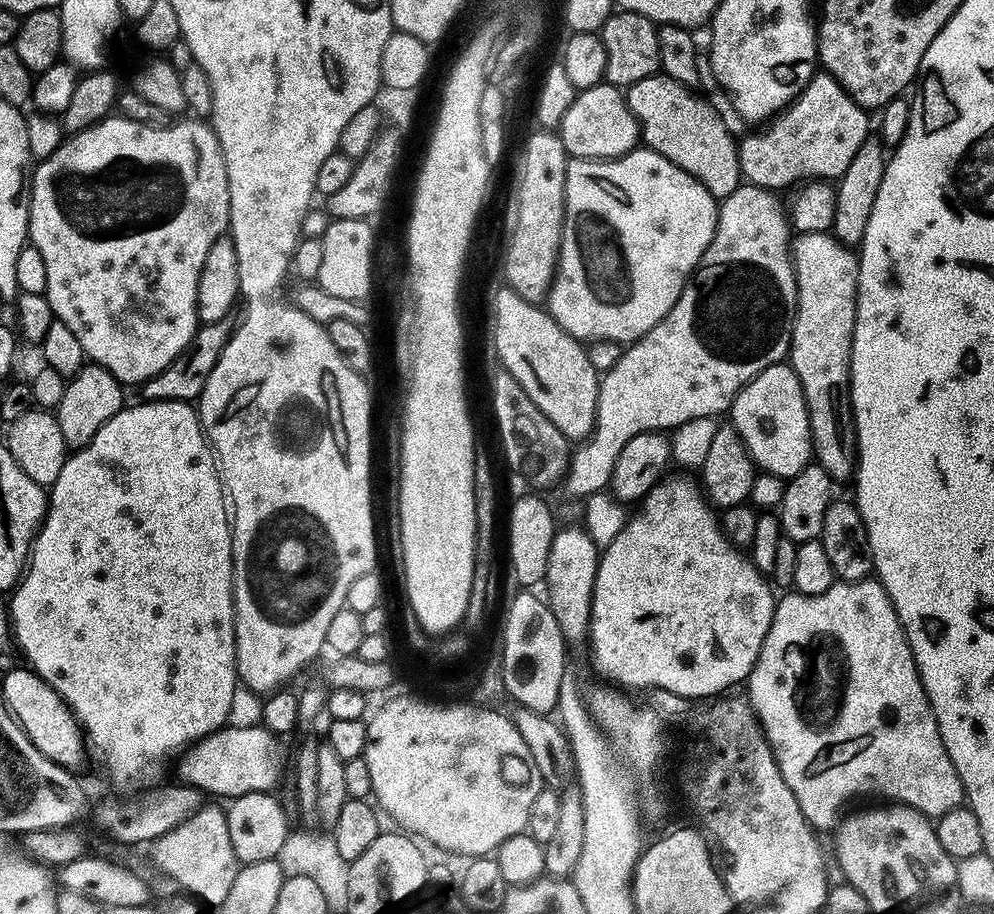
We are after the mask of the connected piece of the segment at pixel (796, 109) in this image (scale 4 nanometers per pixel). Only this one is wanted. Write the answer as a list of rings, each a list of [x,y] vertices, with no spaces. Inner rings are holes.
[[[817,74],[783,112],[772,117],[765,132],[752,132],[739,141],[740,175],[747,183],[769,190],[791,189],[799,182],[815,178],[824,182],[839,181],[840,176],[846,174],[846,166],[850,166],[854,154],[858,154],[858,146],[870,138],[868,116],[869,113],[856,105],[854,98],[850,98],[833,76]]]

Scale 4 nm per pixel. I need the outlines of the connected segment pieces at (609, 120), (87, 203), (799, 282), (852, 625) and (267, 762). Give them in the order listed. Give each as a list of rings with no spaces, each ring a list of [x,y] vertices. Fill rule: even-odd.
[[[607,82],[581,89],[563,116],[558,129],[560,140],[573,159],[616,159],[633,151],[640,140],[639,124],[621,89]]]
[[[109,114],[96,124],[90,125],[88,129],[82,129],[81,132],[69,135],[48,158],[35,165],[34,171],[30,176],[28,235],[30,237],[31,247],[39,250],[42,254],[42,262],[46,262],[46,278],[48,279],[48,291],[46,295],[52,307],[52,315],[66,326],[70,326],[70,330],[74,330],[74,334],[78,334],[78,342],[82,342],[82,350],[84,351],[85,357],[91,363],[101,364],[106,370],[110,370],[110,374],[114,374],[114,378],[118,378],[120,383],[125,386],[131,386],[131,384],[143,386],[147,380],[154,378],[162,370],[166,370],[166,366],[170,366],[170,362],[174,362],[174,358],[178,358],[178,354],[182,354],[182,350],[186,350],[186,346],[194,338],[198,327],[198,317],[196,315],[198,278],[202,270],[202,262],[206,262],[206,250],[210,250],[210,246],[216,241],[217,236],[229,231],[228,203],[230,202],[230,194],[228,193],[228,175],[226,174],[226,160],[222,154],[222,146],[218,142],[216,131],[212,129],[211,123],[204,121],[203,124],[200,121],[203,119],[192,119],[196,120],[180,120],[177,124],[170,125],[169,128],[155,128],[156,124],[152,122],[140,123],[138,121],[128,120],[127,117],[121,114]]]
[[[801,232],[790,248],[796,270],[796,317],[787,363],[801,382],[808,406],[812,451],[833,481],[851,481],[856,471],[856,424],[852,420],[852,335],[856,321],[856,279],[860,273],[857,253],[828,232]]]
[[[875,578],[845,580],[832,584],[830,590],[826,590],[826,594],[814,594],[813,596],[803,596],[798,591],[781,595],[776,602],[770,630],[762,642],[762,650],[746,681],[747,688],[746,699],[756,712],[756,719],[759,720],[760,729],[763,730],[764,736],[772,748],[778,770],[782,774],[786,786],[790,786],[794,798],[800,803],[805,820],[812,825],[813,829],[821,830],[820,828],[828,827],[831,829],[838,820],[836,811],[847,800],[852,800],[855,796],[864,796],[867,792],[877,792],[880,796],[888,796],[884,798],[889,801],[908,804],[911,808],[919,808],[928,814],[949,812],[951,808],[959,808],[965,803],[964,783],[961,782],[960,775],[956,772],[950,754],[946,754],[946,746],[942,742],[942,734],[938,730],[938,722],[932,713],[926,690],[920,681],[914,654],[904,636],[904,628],[900,625],[892,599],[886,594],[886,590],[880,585],[879,580]]]
[[[225,726],[218,732],[203,736],[201,740],[197,740],[195,744],[191,745],[179,757],[181,760],[176,772],[180,776],[177,777],[184,784],[191,785],[204,794],[213,792],[216,796],[228,796],[227,798],[245,796],[251,792],[272,792],[284,780],[282,779],[284,776],[284,748],[280,745],[283,743],[275,732],[269,732],[263,726],[257,726],[257,728],[232,727]]]

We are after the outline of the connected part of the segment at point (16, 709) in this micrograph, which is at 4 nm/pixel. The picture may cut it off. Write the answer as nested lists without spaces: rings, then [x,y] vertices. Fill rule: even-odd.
[[[31,667],[12,668],[4,676],[2,698],[11,710],[17,722],[24,727],[24,732],[38,746],[46,758],[69,770],[76,767],[86,756],[86,733],[80,727],[80,721],[72,713],[72,707],[46,683]]]

